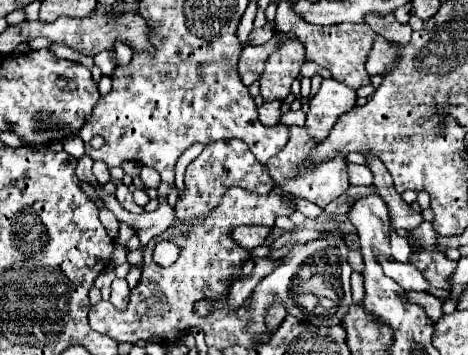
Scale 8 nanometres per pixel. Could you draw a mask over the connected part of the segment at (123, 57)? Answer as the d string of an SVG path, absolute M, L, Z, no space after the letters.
M116 42L114 52L116 52L116 66L126 66L126 64L132 60L132 54L134 54L134 52L132 52L126 44L122 44L122 42Z

